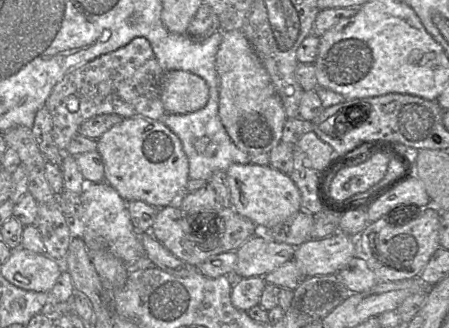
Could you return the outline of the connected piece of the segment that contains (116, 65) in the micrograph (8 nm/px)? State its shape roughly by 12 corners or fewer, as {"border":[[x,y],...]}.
{"border":[[143,37],[68,72],[45,103],[66,153],[97,115],[167,114]]}

